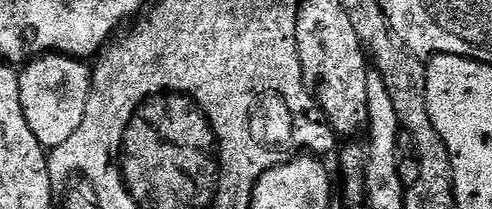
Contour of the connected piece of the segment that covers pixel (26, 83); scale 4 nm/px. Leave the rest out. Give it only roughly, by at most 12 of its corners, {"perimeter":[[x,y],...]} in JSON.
{"perimeter":[[58,52],[16,73],[17,103],[41,159],[61,140],[55,92],[92,94],[92,68]]}

